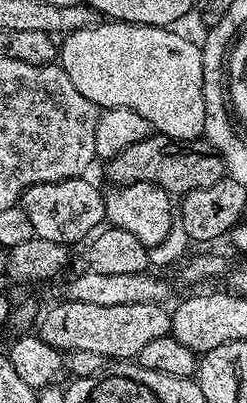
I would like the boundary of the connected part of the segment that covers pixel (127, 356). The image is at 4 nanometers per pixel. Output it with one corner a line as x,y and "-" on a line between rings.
64,301
53,307
40,320
39,334
47,345
68,353
75,349
91,349
107,361
129,361
137,356
143,345
163,337
173,330
173,320
168,310
159,303
147,305
87,305
83,301

